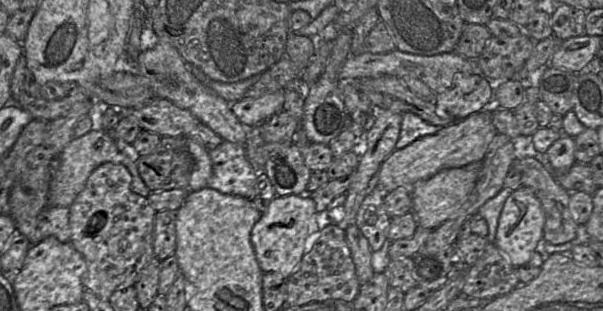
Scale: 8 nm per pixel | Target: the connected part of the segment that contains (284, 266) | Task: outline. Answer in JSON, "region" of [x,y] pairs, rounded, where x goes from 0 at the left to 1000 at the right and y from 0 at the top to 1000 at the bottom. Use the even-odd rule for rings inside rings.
{"region":[[[456,630],[416,740],[416,781],[436,878],[456,875],[478,897],[501,839],[516,756],[531,743],[516,630]]]}

